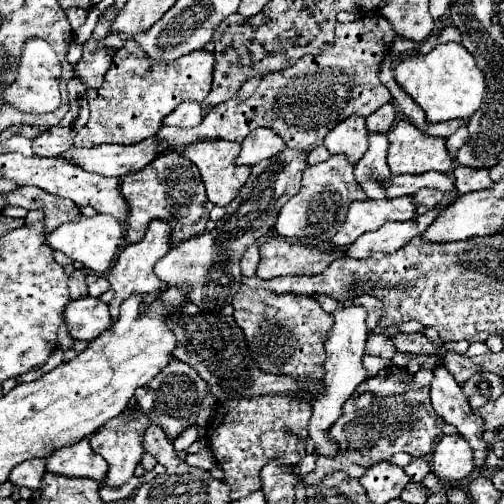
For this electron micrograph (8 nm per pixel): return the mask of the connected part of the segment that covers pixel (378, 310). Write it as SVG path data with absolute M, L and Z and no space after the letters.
M360 295L358 299L356 299L356 303L358 305L364 305L366 309L368 309L368 319L366 319L366 325L368 325L368 329L374 329L374 327L378 327L378 321L380 321L380 317L382 317L382 303L380 303L380 299L376 299L376 297L372 297L372 295Z

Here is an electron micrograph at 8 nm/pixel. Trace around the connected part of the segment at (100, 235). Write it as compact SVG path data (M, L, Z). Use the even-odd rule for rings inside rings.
M96 215L94 219L82 219L82 221L76 221L76 223L64 223L60 225L58 229L54 229L46 241L52 249L56 251L62 251L66 253L68 257L72 257L74 261L82 263L86 269L92 269L96 273L104 273L112 267L118 251L120 251L120 245L122 245L122 235L124 235L124 229L122 229L122 223L116 221L114 217L106 217L106 215Z

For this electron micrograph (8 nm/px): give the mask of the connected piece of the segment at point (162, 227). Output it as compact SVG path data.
M154 219L144 235L144 239L140 243L134 243L134 245L126 245L118 259L116 259L116 265L110 269L108 273L108 281L112 285L112 289L116 291L114 299L110 301L110 315L112 315L112 321L116 321L118 317L118 311L120 311L120 305L122 301L126 301L130 295L160 295L162 291L162 283L160 279L154 275L154 265L158 259L162 259L168 251L172 249L172 237L170 237L170 227L160 221L160 219Z

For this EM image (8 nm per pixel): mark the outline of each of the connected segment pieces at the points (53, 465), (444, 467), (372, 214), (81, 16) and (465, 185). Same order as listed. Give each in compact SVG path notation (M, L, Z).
M82 439L80 443L56 449L46 459L46 469L52 473L68 475L68 477L90 477L90 479L104 479L108 465L104 459L92 451L90 441Z
M442 435L432 453L432 471L440 481L458 483L474 469L472 449L460 435Z
M414 197L354 201L348 209L344 225L332 237L332 245L346 247L346 245L354 243L362 233L376 231L388 221L408 221L414 215L416 215Z
M68 9L66 11L66 17L68 17L72 29L78 29L80 25L84 25L86 15L88 15L88 11L84 11L84 9Z
M454 167L454 179L456 179L456 189L458 193L470 193L470 191L480 191L488 189L494 181L488 177L486 169L472 169L472 167Z

